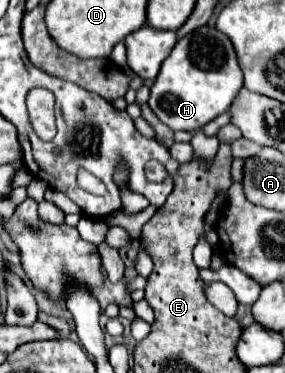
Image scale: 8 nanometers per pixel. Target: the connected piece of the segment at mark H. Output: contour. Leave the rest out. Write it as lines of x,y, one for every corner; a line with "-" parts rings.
204,25
180,39
174,51
166,57
150,89
148,105
172,131
192,133
222,115
230,107
242,83
242,71
238,67
232,43
218,29

